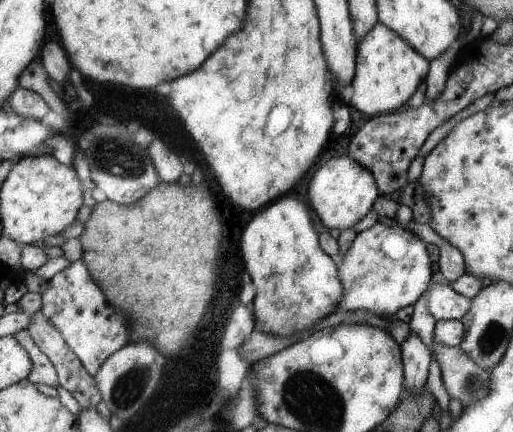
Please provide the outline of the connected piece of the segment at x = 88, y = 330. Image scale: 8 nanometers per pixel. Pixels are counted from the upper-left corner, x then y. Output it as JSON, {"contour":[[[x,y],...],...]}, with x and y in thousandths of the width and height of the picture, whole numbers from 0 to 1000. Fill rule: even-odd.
{"contour":[[[152,600],[117,625],[94,648],[94,667],[80,678],[80,722],[115,766],[136,810],[158,831],[175,868],[187,866],[195,843],[251,792],[250,764],[238,731],[207,704],[195,664]]]}

